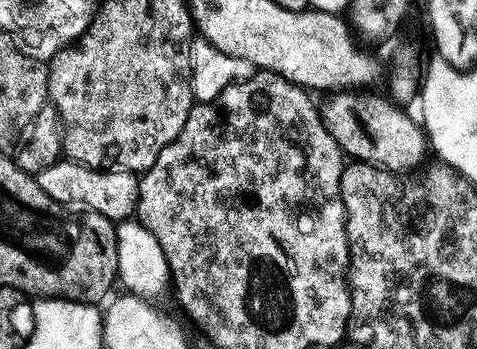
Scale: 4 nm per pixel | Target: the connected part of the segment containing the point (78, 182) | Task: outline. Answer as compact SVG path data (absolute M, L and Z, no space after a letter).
M62 158L57 164L48 166L48 170L41 172L36 179L40 190L44 190L48 198L67 206L83 204L86 210L98 212L113 222L131 219L138 206L139 177L133 172L85 168L82 164Z

